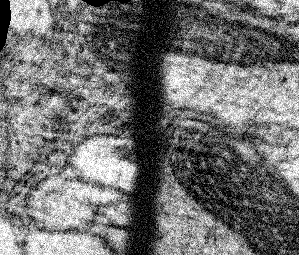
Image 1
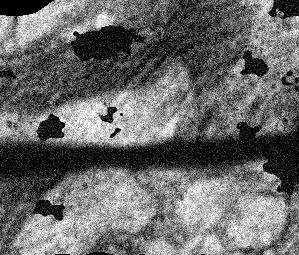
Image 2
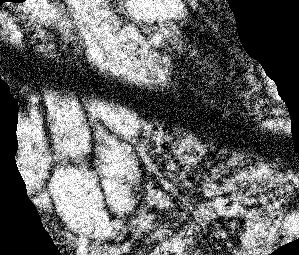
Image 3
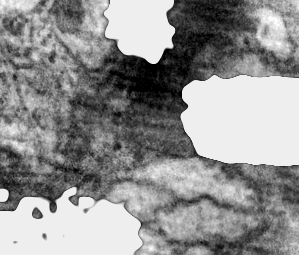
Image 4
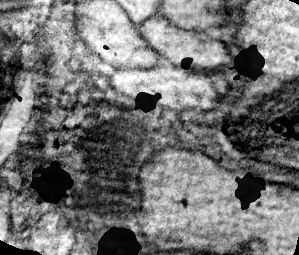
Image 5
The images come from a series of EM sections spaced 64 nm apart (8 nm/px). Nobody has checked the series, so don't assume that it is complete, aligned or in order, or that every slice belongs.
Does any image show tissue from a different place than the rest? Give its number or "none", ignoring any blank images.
none

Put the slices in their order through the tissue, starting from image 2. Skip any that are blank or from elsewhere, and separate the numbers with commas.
2, 1, 5, 3, 4

